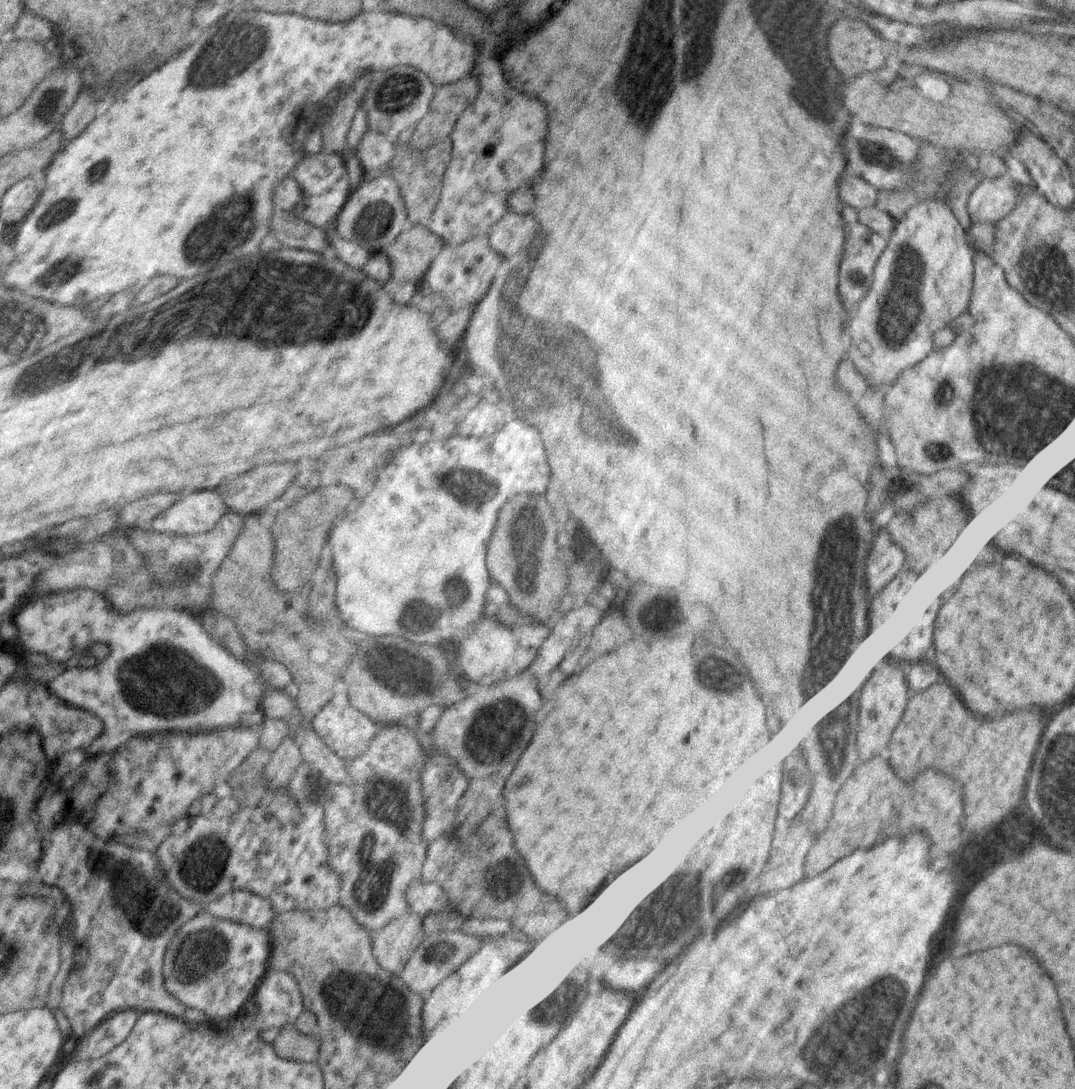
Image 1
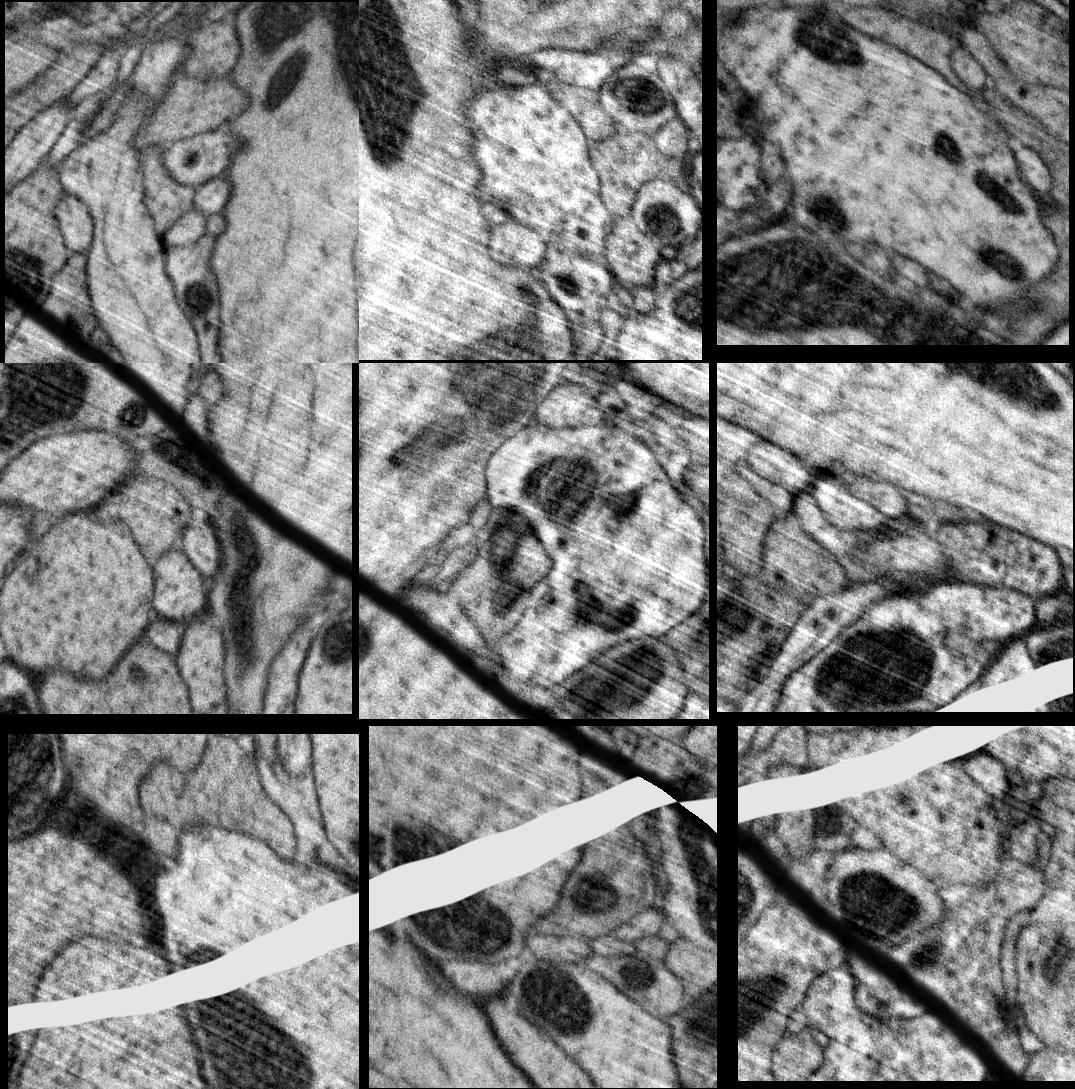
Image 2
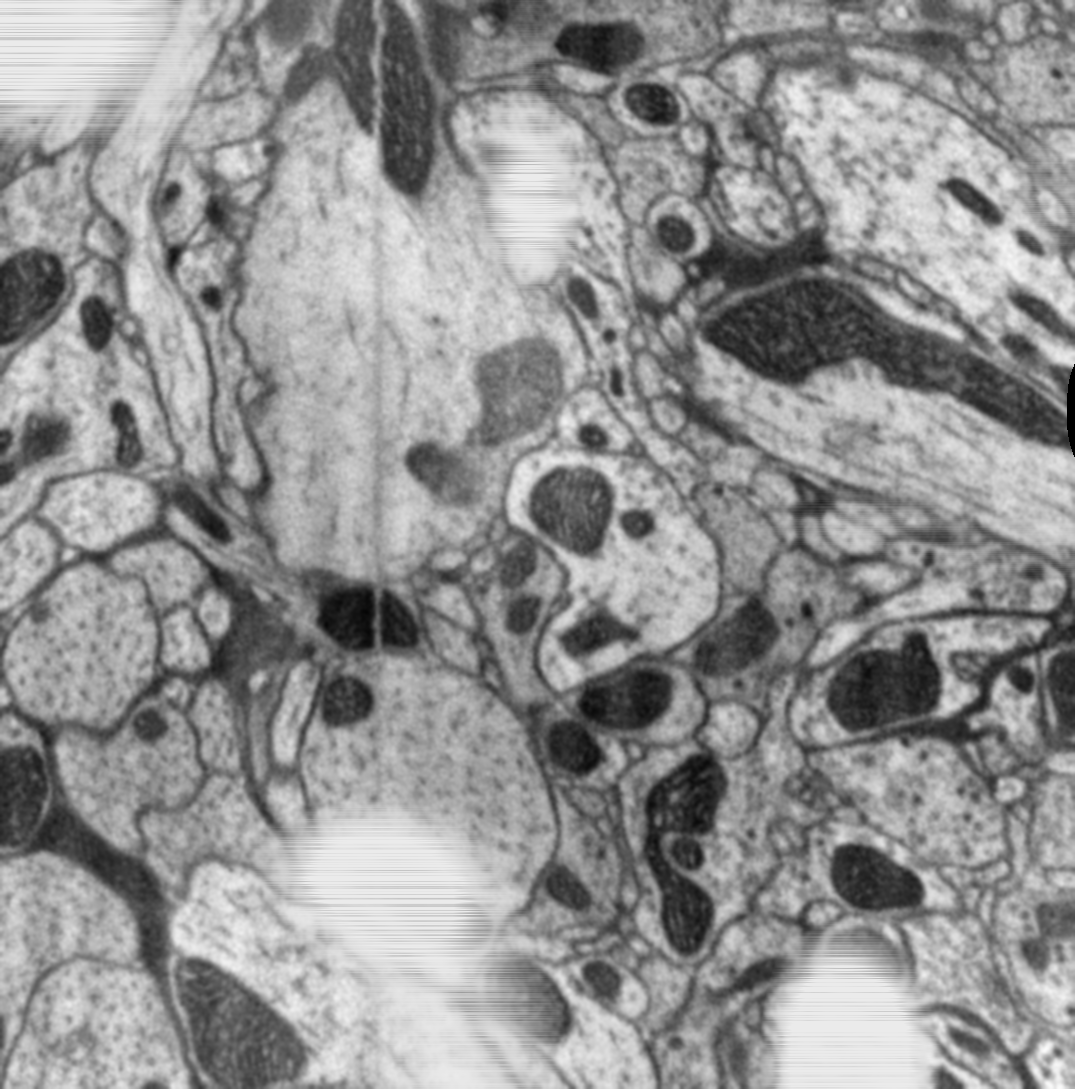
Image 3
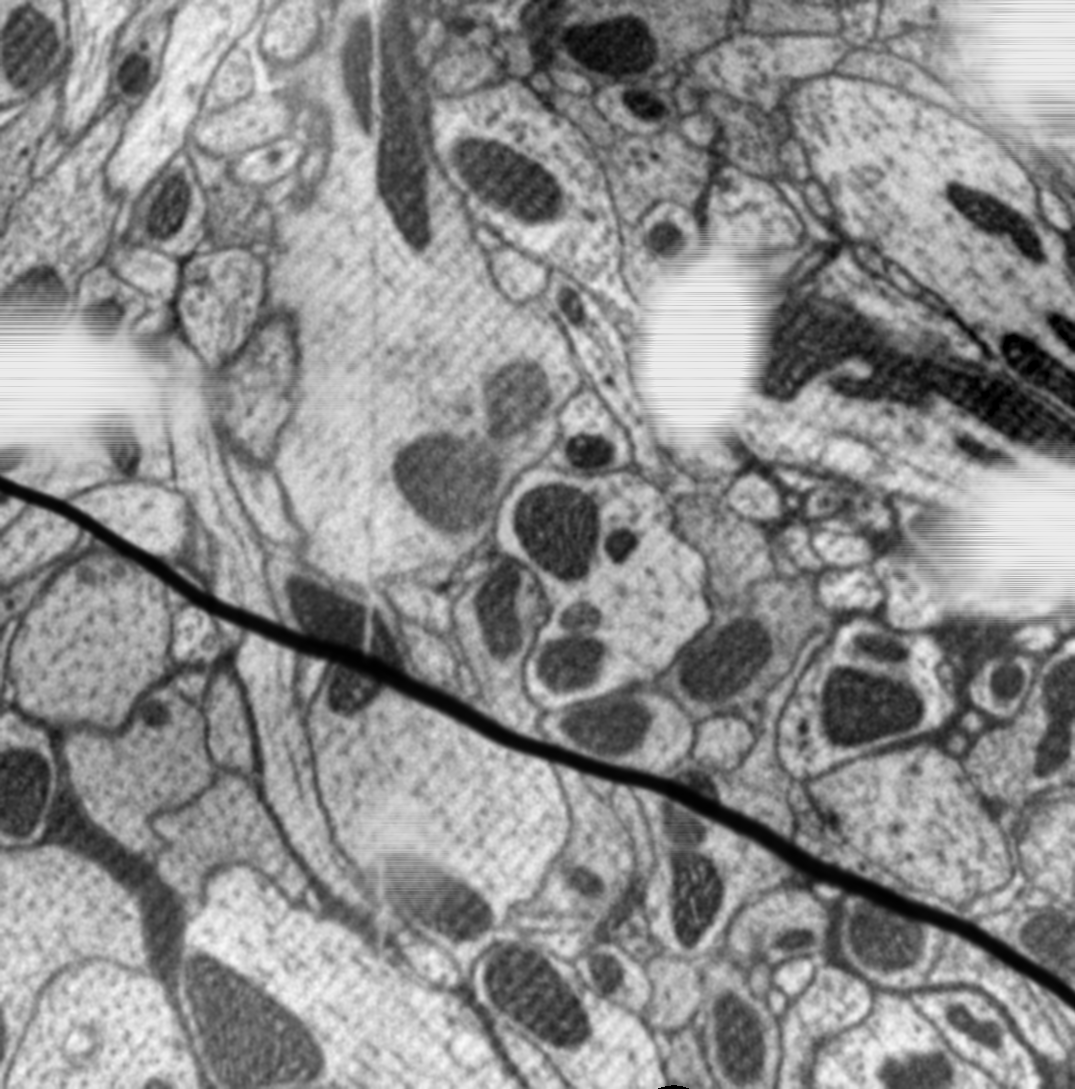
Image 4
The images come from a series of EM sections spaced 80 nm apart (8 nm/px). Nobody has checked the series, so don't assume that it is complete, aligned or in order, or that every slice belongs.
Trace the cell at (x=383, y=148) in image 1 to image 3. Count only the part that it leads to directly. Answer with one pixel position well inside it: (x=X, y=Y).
(x=697, y=137)

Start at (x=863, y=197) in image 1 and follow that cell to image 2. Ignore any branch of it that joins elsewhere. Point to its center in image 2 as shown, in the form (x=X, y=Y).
(x=209, y=198)

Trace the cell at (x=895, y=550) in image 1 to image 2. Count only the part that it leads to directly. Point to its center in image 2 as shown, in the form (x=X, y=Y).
(x=198, y=543)

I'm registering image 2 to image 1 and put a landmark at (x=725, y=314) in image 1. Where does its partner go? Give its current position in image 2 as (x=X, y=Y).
(x=324, y=341)

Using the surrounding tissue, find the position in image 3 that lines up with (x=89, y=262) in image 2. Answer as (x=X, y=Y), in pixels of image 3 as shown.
(x=101, y=262)

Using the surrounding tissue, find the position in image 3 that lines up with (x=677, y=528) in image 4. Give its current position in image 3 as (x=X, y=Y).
(x=684, y=513)

